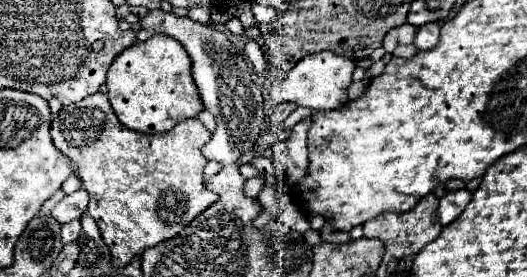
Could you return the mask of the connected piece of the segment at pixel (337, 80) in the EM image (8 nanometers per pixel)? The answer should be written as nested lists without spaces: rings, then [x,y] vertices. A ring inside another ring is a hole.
[[[319,52],[319,54],[309,54],[303,60],[295,64],[291,72],[287,72],[281,80],[277,80],[271,86],[271,96],[277,102],[295,102],[305,108],[313,110],[335,110],[347,104],[347,88],[351,84],[351,76],[355,70],[355,62],[335,54],[335,52]]]

